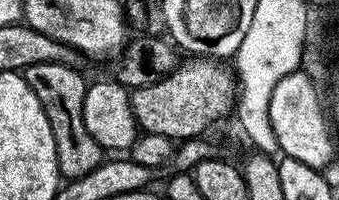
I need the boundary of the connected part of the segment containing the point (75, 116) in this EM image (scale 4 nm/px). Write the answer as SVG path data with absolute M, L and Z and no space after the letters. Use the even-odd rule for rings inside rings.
M40 62L36 66L28 66L24 73L28 86L32 86L36 98L40 98L40 106L52 126L58 174L66 180L84 178L84 174L96 170L96 166L100 166L104 159L104 150L84 126L84 94L88 80L85 80L78 70L68 64Z

